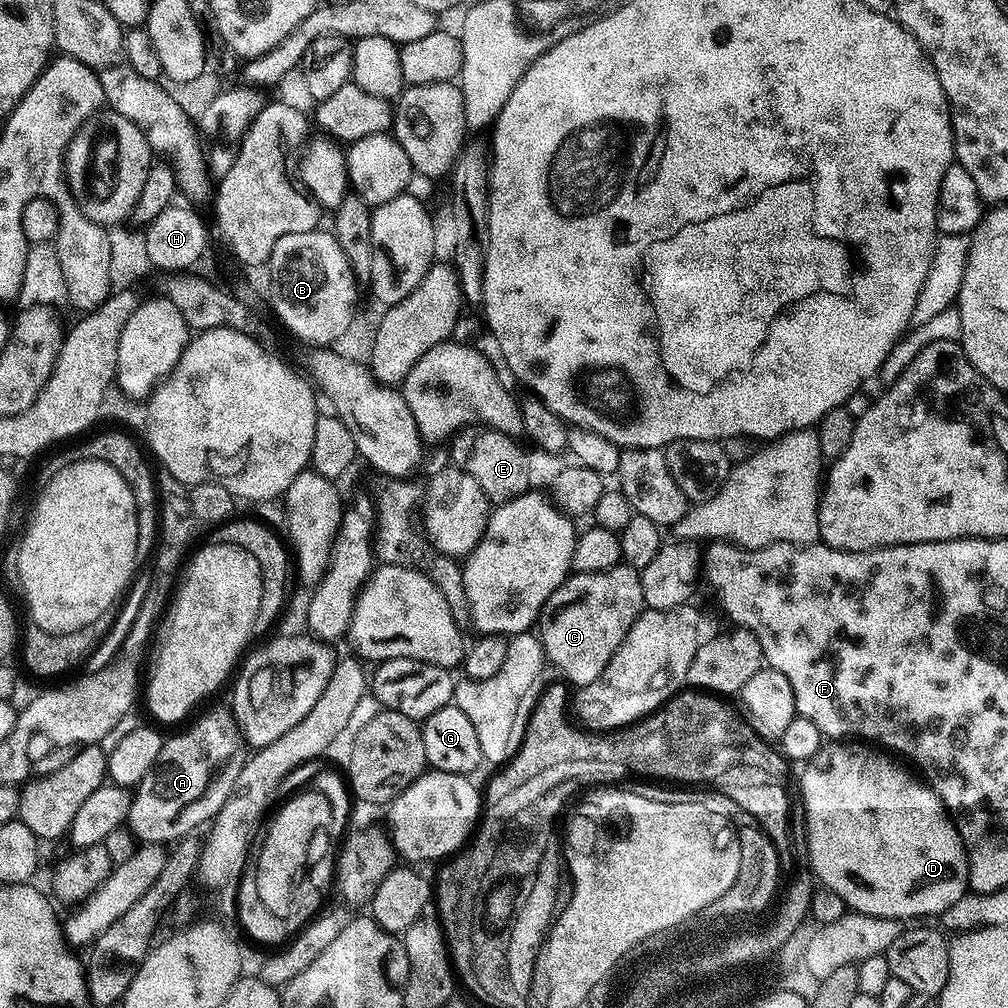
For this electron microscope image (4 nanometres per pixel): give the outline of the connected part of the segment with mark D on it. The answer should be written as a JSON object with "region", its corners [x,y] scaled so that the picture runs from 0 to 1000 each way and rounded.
{"region":[[[821,736],[797,759],[798,767],[792,770],[792,780],[794,776],[794,790],[798,793],[798,813],[802,816],[802,853],[806,856],[804,865],[809,872],[818,882],[831,887],[846,906],[901,915],[904,914],[904,909],[925,909],[928,905],[929,908],[935,907],[942,899],[946,899],[946,895],[957,889],[961,884],[960,844],[956,842],[952,825],[929,785],[921,781],[916,773],[908,774],[899,763],[892,762],[884,752],[886,753],[884,749],[853,736]]]}

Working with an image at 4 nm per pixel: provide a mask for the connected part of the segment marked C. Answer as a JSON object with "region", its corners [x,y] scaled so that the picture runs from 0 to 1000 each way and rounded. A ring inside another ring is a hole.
{"region":[[[618,558],[600,567],[564,570],[560,579],[550,585],[534,616],[534,630],[540,639],[543,658],[547,662],[549,659],[564,680],[592,678],[639,604],[634,566]]]}

